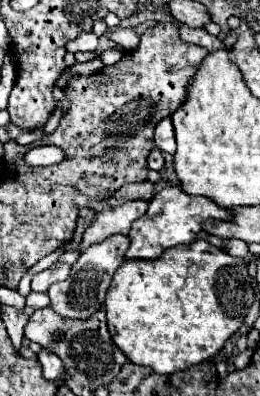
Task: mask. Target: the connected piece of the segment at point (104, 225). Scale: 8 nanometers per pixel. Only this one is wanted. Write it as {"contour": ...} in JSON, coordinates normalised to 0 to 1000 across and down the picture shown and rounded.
{"contour":[[[496,508],[496,513],[435,523],[419,533],[381,533],[365,543],[358,563],[319,588],[312,629],[335,629],[342,619],[388,614],[396,604],[412,604],[442,588],[488,593],[504,578],[504,563],[519,553],[535,553],[542,543],[558,543],[565,523],[573,523],[565,508]]]}

